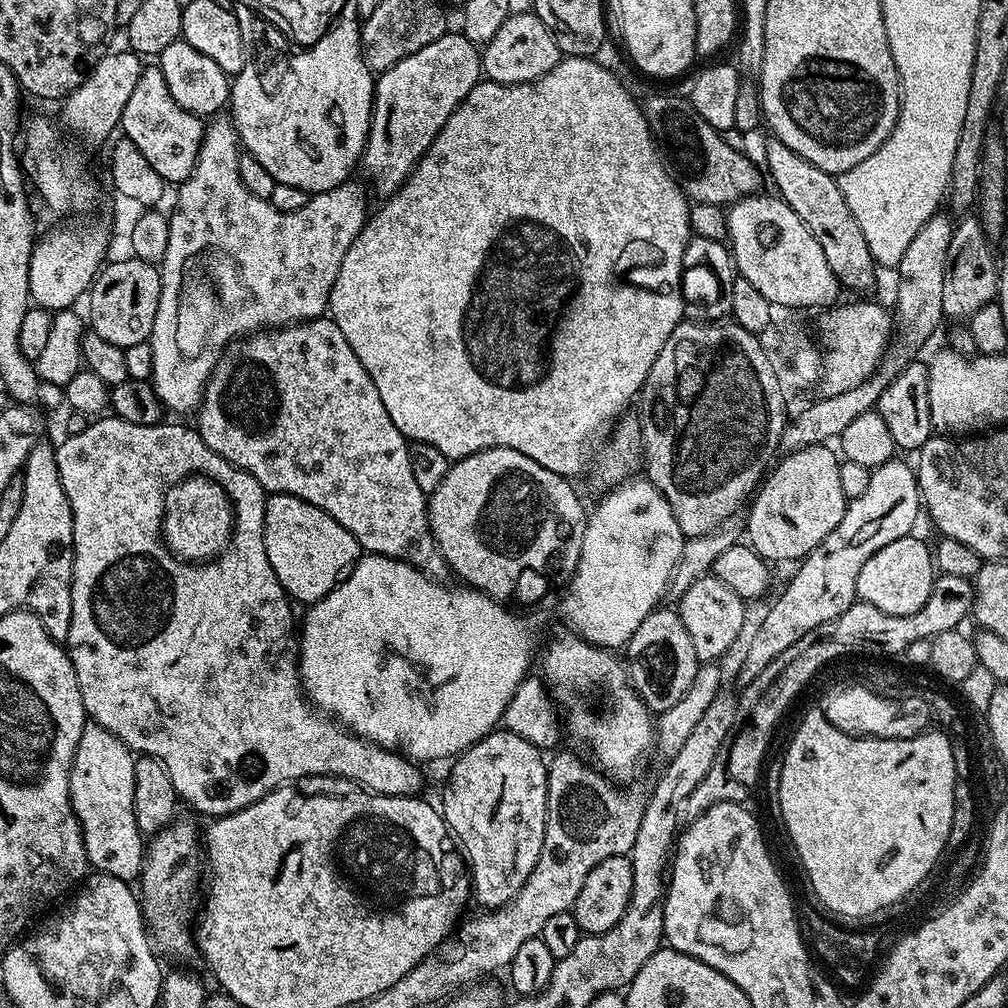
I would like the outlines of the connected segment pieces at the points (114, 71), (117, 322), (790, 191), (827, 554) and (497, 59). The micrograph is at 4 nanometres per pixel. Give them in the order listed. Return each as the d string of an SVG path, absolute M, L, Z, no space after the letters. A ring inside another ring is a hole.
M123 51L103 53L91 65L81 84L69 96L64 97L62 124L73 137L81 136L84 140L104 140L112 131L120 128L122 110L126 110L126 102L130 102L130 93L134 91L134 86L137 85L138 78L142 78L145 69L143 59L135 52Z
M135 258L105 263L96 273L96 279L87 293L91 331L122 349L138 346L151 337L154 314L158 314L160 293L160 269ZM92 319L92 320L91 320Z
M769 139L764 148L764 160L768 163L768 172L776 183L775 191L780 199L784 200L802 218L806 230L814 234L818 246L822 246L822 254L826 254L826 262L830 262L830 270L835 274L837 281L844 284L856 294L864 294L867 288L876 284L878 265L870 254L870 246L866 246L866 234L862 234L862 226L850 214L850 206L846 206L846 198L842 198L839 179L826 170L818 170L806 158L794 154L790 146L781 140Z
M893 458L882 466L873 468L865 492L845 503L842 522L838 522L838 526L834 526L834 530L830 530L830 534L826 534L826 538L822 538L822 542L814 546L814 550L810 550L810 554L799 561L797 568L800 569L789 578L788 585L780 592L780 597L769 606L768 613L761 618L760 625L757 626L756 633L744 652L744 665L740 668L739 683L749 684L773 658L778 658L778 654L782 654L782 650L794 646L794 642L798 642L802 634L810 634L810 630L831 620L837 620L851 604L857 603L856 583L862 566L866 566L866 558L882 550L882 546L890 546L890 542L909 535L915 529L912 527L919 516L922 516L922 501L913 465L903 464L899 458Z
M513 11L502 22L498 34L490 38L490 42L482 48L482 72L487 79L499 84L528 84L531 80L542 78L562 59L559 46L554 42L550 30L538 18L535 11L528 12Z

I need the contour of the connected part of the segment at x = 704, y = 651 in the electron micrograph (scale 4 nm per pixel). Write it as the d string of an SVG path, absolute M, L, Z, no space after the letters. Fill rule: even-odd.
M713 574L698 578L686 594L678 602L678 611L682 618L682 626L690 633L690 642L694 646L694 654L702 662L716 662L736 644L740 631L744 628L744 607L746 601L734 590Z

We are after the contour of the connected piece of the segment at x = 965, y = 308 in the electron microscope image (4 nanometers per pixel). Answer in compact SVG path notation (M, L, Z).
M966 214L957 221L946 254L945 281L942 282L942 308L947 319L954 318L956 322L971 319L977 310L995 299L999 265L992 248L993 243L982 230L977 215Z

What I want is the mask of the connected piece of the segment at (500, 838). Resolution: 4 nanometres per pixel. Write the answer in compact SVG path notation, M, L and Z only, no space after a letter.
M494 730L488 736L484 736L476 744L470 745L466 751L451 761L452 773L448 776L448 785L444 788L444 804L442 803L442 815L448 824L457 845L462 849L470 873L470 892L481 904L484 910L503 908L515 898L522 886L526 886L526 878L530 878L530 870L538 862L538 854L542 854L542 838L544 837L544 823L548 817L548 764L543 760L541 749L535 748L526 738L518 738L518 734L507 730Z

